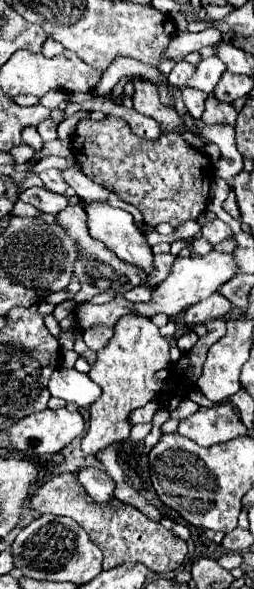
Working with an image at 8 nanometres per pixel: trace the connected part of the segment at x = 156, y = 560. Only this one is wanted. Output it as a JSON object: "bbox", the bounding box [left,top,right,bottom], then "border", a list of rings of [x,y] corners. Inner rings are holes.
{"bbox":[32,474,188,572],"border":[[[60,474],[42,484],[32,496],[32,510],[40,514],[70,516],[76,520],[88,532],[90,540],[102,550],[104,570],[126,562],[142,562],[154,572],[174,572],[182,566],[188,554],[188,546],[182,538],[178,538],[172,530],[166,530],[160,522],[146,518],[140,510],[126,506],[116,498],[104,504],[94,502],[90,496],[86,496],[86,490],[82,490],[82,484],[78,478],[74,478],[74,474]]]}

